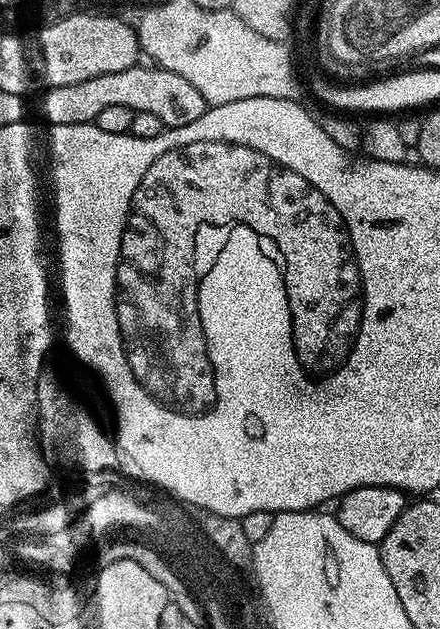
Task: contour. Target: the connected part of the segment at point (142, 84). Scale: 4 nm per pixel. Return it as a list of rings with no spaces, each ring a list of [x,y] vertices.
[[[138,64],[123,72],[111,72],[83,80],[74,86],[46,89],[40,95],[41,114],[46,118],[44,121],[50,126],[93,124],[103,108],[111,108],[115,104],[123,104],[123,108],[131,108],[135,112],[151,112],[163,120],[166,128],[191,124],[191,120],[199,120],[199,116],[203,116],[207,103],[195,84],[187,84],[183,76],[164,70],[156,64],[145,65],[149,66]]]

